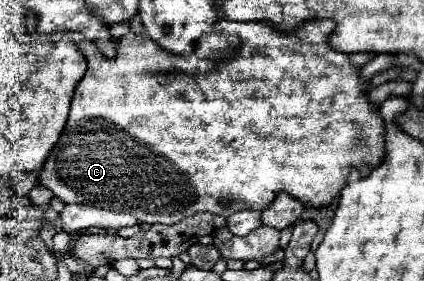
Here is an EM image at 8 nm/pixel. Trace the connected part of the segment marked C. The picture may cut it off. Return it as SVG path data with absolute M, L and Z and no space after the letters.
M310 20L306 26L300 24L298 30L292 32L280 32L268 22L254 22L252 32L246 34L246 40L242 38L242 48L238 48L238 54L212 62L204 60L204 70L200 70L194 76L188 76L174 68L176 56L168 54L164 48L158 48L154 40L150 40L146 34L142 38L136 38L134 32L122 36L116 40L116 56L106 58L98 47L89 41L79 44L79 48L87 59L88 70L80 84L76 86L70 116L66 122L66 128L58 140L58 144L52 148L44 168L38 174L40 184L50 188L54 196L62 198L66 204L80 202L80 204L96 204L98 208L114 210L114 212L130 212L140 224L176 224L188 216L194 216L196 212L210 212L220 214L224 218L240 212L240 210L264 210L272 204L276 194L288 192L294 198L302 200L308 206L324 206L332 198L336 198L346 184L348 168L356 166L362 174L368 174L372 166L376 166L384 158L384 120L378 114L378 108L372 106L366 98L366 84L360 82L358 74L360 68L348 66L348 56L328 46L328 34L332 32L334 22L330 20Z

